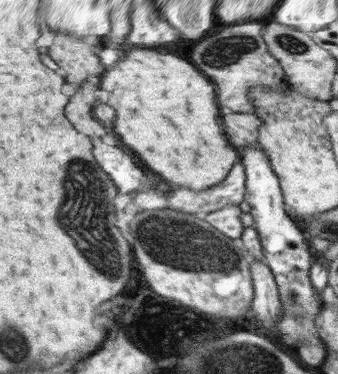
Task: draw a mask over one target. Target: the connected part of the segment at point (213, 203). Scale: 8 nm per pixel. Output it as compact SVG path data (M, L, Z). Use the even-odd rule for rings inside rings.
M240 163L230 168L228 176L214 187L204 192L190 191L190 189L176 188L164 193L166 209L174 209L183 215L206 215L221 209L224 204L238 204L244 199L245 174Z

